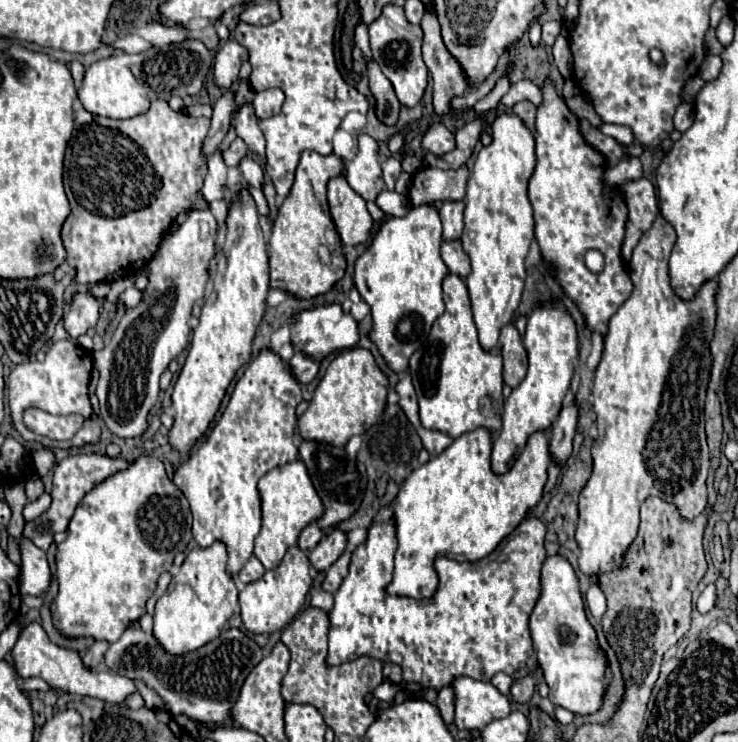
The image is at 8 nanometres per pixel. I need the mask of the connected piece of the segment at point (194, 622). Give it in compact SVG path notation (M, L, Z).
M215 540L207 548L193 548L179 572L173 576L167 592L157 600L153 634L167 652L189 652L211 642L223 630L237 608L237 586L227 572L227 548Z

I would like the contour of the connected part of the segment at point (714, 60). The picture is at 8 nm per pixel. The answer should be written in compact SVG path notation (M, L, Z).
M707 55L705 62L701 64L701 78L703 80L715 80L715 76L721 72L721 58L717 55Z

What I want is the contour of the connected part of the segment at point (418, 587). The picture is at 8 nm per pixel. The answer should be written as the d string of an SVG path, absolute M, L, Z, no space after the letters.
M477 428L473 432L461 434L447 450L439 456L433 456L427 464L419 466L411 472L409 480L403 482L397 504L393 506L393 514L397 520L397 552L395 552L395 572L393 580L387 586L387 592L395 596L409 596L409 598L427 598L433 596L437 588L437 576L433 568L433 560L439 556L447 556L459 562L473 562L479 560L495 550L495 546L509 536L521 520L527 516L531 508L535 508L543 496L543 488L547 484L547 468L551 464L551 450L549 450L549 432L535 432L529 440L515 464L505 474L495 474L491 470L491 430Z

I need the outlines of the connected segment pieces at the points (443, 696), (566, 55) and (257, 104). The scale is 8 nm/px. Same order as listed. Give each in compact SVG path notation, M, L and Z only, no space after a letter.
M451 686L441 688L439 696L437 696L437 708L443 716L445 724L453 724L453 706L455 706L455 692Z
M559 34L555 40L555 64L563 74L563 78L571 78L571 52L567 38L563 34Z
M269 88L255 94L253 108L255 108L257 118L275 116L281 110L281 106L283 106L283 92L279 88Z

